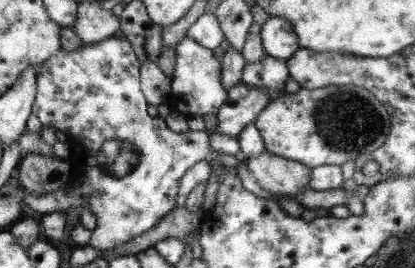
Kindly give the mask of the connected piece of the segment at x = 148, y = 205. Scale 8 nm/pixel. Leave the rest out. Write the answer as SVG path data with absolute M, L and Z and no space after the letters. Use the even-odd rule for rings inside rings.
M112 36L92 44L85 44L72 53L59 51L51 54L51 57L43 61L35 72L36 93L32 114L39 119L41 126L67 134L68 147L71 149L69 159L76 162L76 166L66 193L57 189L52 193L36 197L25 192L22 203L41 214L66 211L69 207L81 209L81 214L83 211L92 213L95 215L96 226L91 231L87 245L98 250L119 247L151 229L151 226L155 226L163 216L175 208L179 179L183 177L183 173L195 165L196 161L204 160L210 150L209 135L206 132L188 130L184 133L174 133L166 127L161 118L149 117L145 110L146 100L140 91L141 65L135 58L131 44L123 37ZM109 139L133 143L139 161L137 169L133 169L135 173L129 173L129 177L115 179L97 169L95 155L99 147Z

